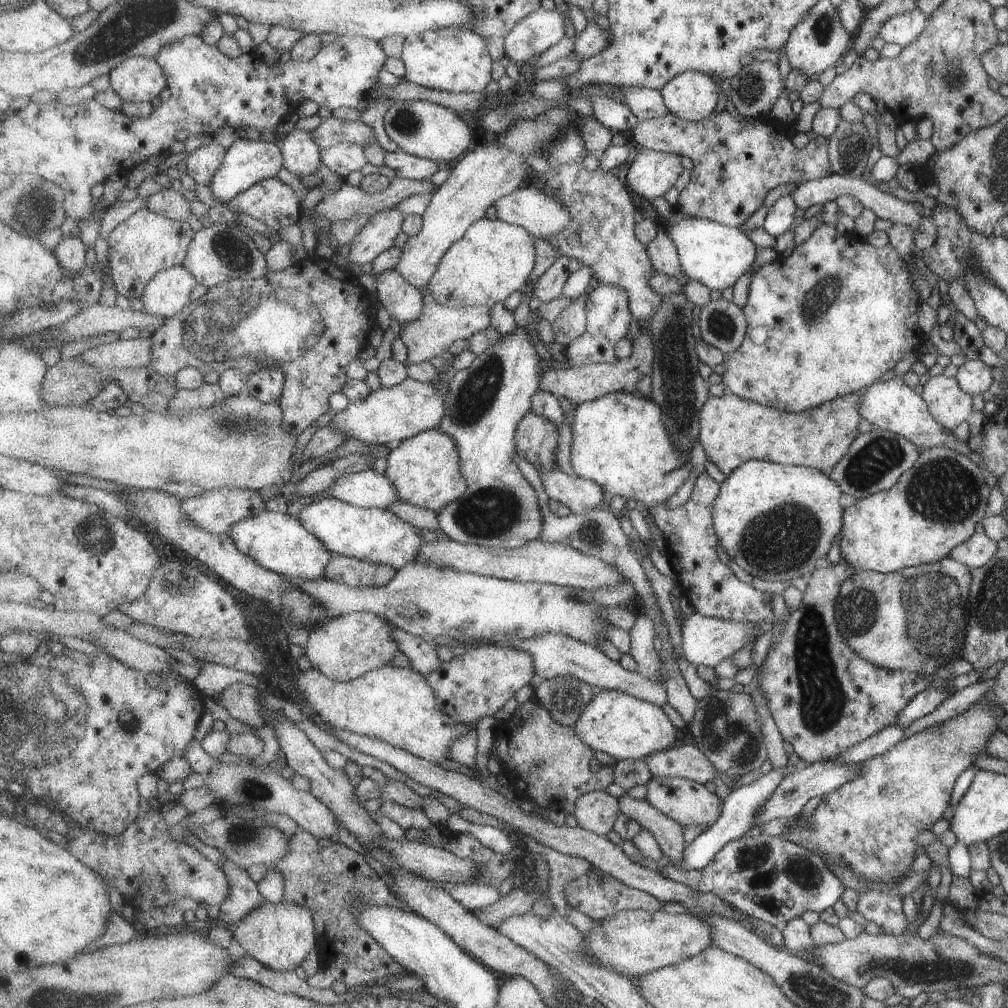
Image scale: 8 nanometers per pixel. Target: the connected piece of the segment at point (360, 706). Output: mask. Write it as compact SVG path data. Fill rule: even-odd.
M385 665L346 683L333 680L313 666L295 676L293 682L324 723L382 740L438 765L453 760L452 745L476 727L457 723L443 712L427 677L410 666Z

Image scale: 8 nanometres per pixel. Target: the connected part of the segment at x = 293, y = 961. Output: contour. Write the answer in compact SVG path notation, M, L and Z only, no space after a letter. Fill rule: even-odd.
M285 900L281 901L279 904L266 901L265 904L255 908L254 911L244 916L243 920L234 926L233 938L236 939L247 954L256 958L260 963L283 972L295 970L295 968L311 954L311 950L318 946L314 912L307 905L290 903Z

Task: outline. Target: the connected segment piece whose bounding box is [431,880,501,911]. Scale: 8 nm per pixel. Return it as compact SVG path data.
M433 880L431 883L434 886L447 890L455 900L461 902L470 911L486 907L501 899L501 895L496 886L479 885L476 883L470 885L452 884L447 882L433 882Z

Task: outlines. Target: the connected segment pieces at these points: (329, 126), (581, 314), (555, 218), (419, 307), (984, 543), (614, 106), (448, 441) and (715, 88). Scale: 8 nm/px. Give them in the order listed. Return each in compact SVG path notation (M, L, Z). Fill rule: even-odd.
M329 117L322 121L312 131L315 142L322 148L328 149L339 143L357 143L363 146L376 139L376 133L361 119L353 122Z
M584 292L577 301L566 308L551 324L555 334L555 342L567 348L572 342L581 338L588 327L588 310L586 303L588 293Z
M530 186L515 189L512 193L499 199L495 206L497 218L526 228L532 235L544 240L553 239L555 235L565 231L570 226L572 219L571 211L559 199L546 191Z
M389 269L376 275L378 283L375 294L379 302L400 325L417 320L423 314L424 296L412 281L408 281L397 269Z
M981 521L974 528L974 534L969 539L958 544L951 550L949 556L953 560L966 565L968 569L974 569L984 565L993 558L998 550L998 543L987 538Z
M606 96L592 97L593 118L601 121L615 133L629 134L640 123L637 115L628 107Z
M441 428L423 431L398 445L393 445L387 455L385 473L397 487L400 500L405 503L440 512L467 490L468 482L462 473L458 444Z
M685 71L670 80L658 95L663 95L665 104L674 115L687 121L705 120L719 100L721 88L714 76Z

